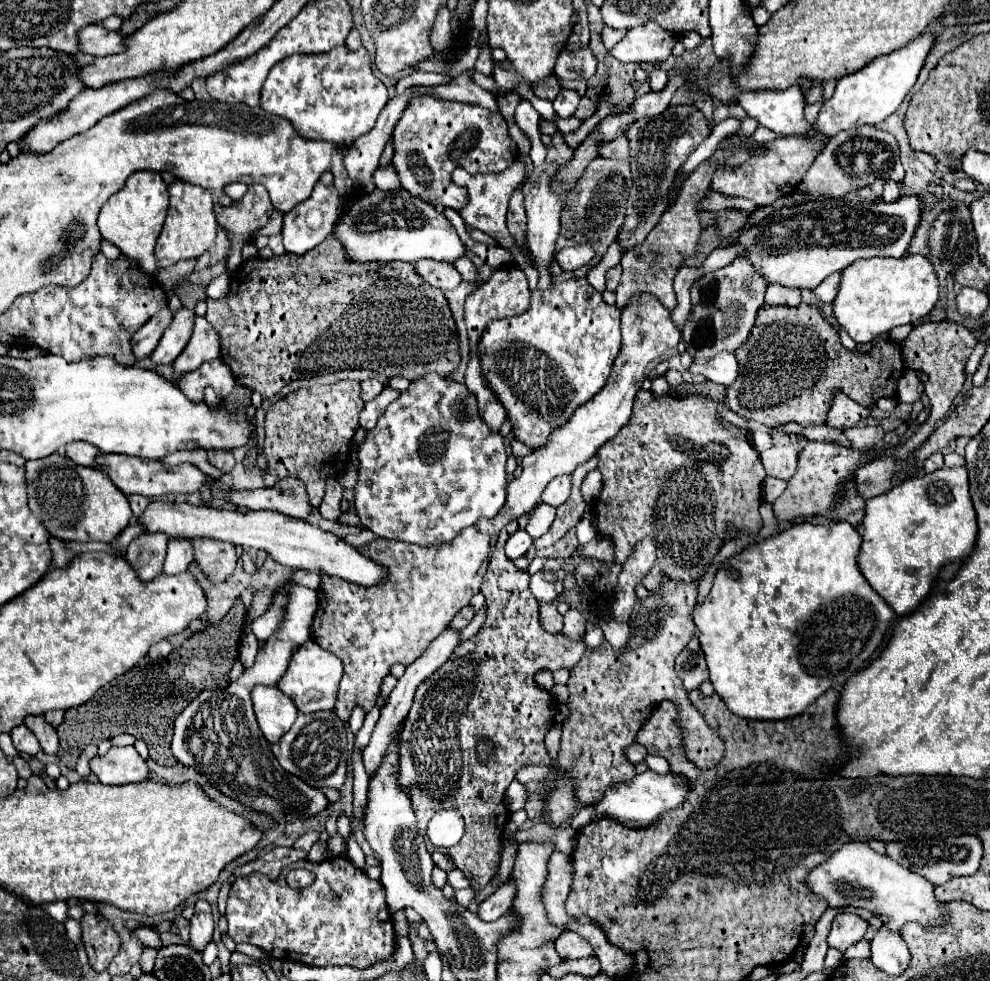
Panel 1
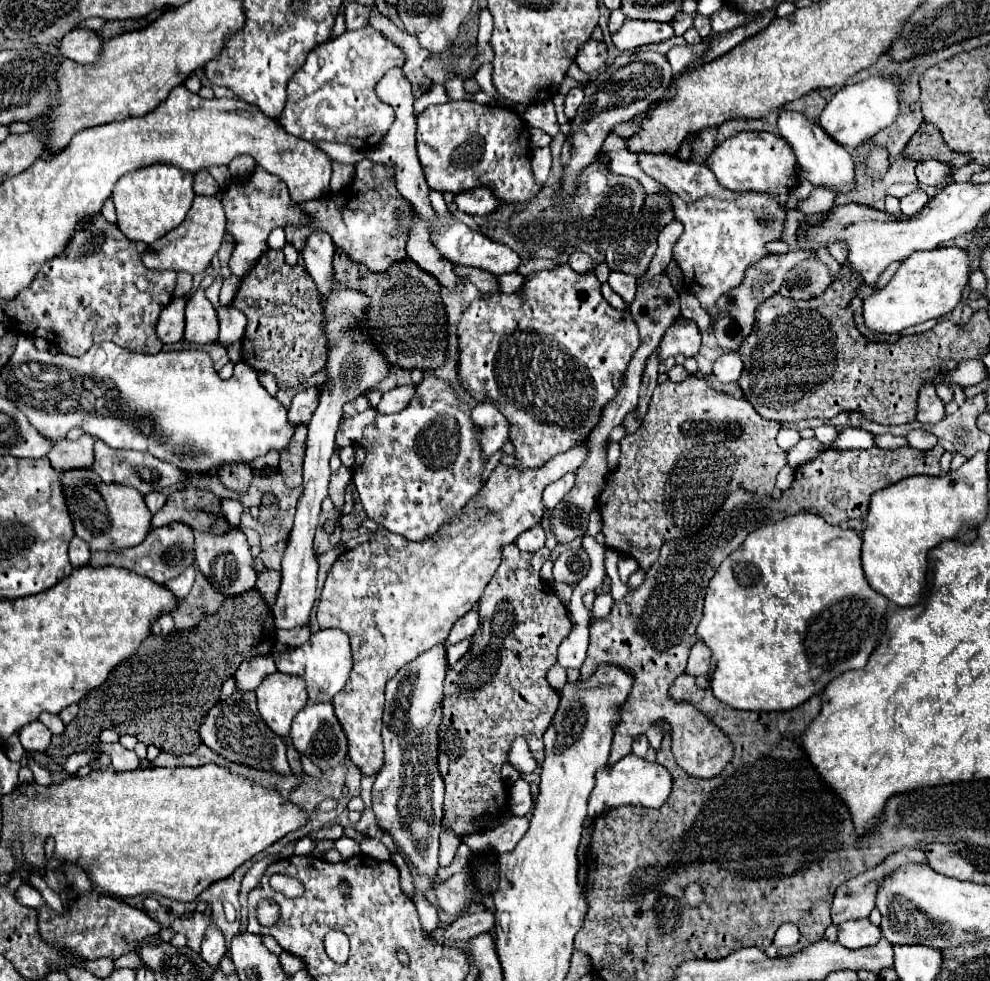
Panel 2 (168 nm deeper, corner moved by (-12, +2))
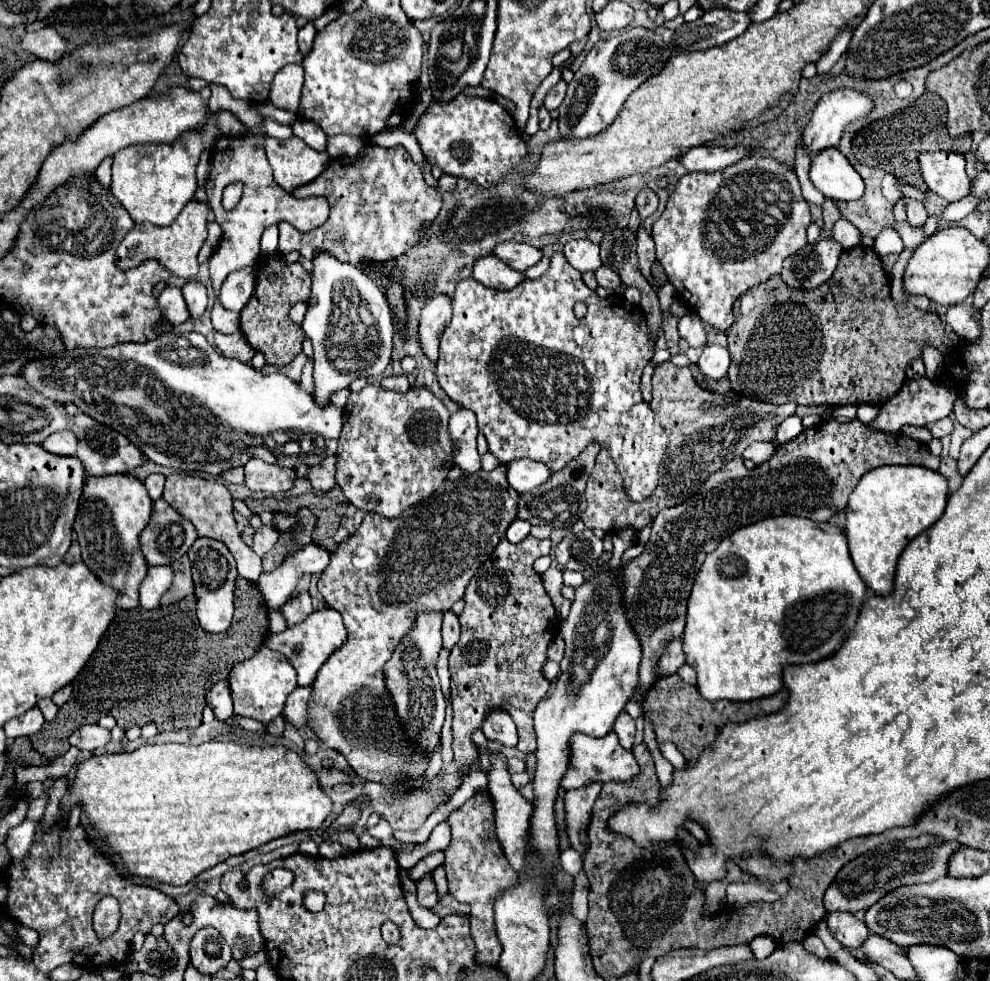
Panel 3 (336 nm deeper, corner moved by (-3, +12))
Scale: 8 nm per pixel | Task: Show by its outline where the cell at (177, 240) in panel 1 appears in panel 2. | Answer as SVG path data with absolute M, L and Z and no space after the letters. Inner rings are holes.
M194 196L194 202L184 218L184 222L170 230L164 238L150 244L142 256L144 266L152 270L174 270L188 274L202 274L210 260L220 250L226 236L226 214L218 196Z

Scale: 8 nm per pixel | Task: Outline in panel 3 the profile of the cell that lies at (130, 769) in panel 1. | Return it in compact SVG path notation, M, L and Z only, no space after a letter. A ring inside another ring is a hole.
M81 726L79 730L75 730L71 736L69 736L69 744L79 748L79 750L97 750L97 748L103 748L107 742L109 742L109 730L101 728L101 726Z

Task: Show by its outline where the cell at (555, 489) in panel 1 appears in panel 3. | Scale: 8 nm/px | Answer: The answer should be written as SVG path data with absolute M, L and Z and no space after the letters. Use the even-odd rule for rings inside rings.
M511 460L507 466L507 482L517 492L529 492L541 486L549 476L551 470L543 462L535 460Z

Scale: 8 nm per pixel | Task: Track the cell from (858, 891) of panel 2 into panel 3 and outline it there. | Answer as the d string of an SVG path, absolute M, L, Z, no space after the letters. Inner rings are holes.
M917 836L917 838L907 838L895 844L879 844L879 848L873 848L849 864L845 864L831 886L825 892L823 904L827 912L833 910L847 910L847 912L857 912L857 910L867 910L873 906L879 898L883 898L887 892L907 886L907 884L925 884L939 880L947 876L947 864L949 858L961 848L959 842L943 842L935 836Z

